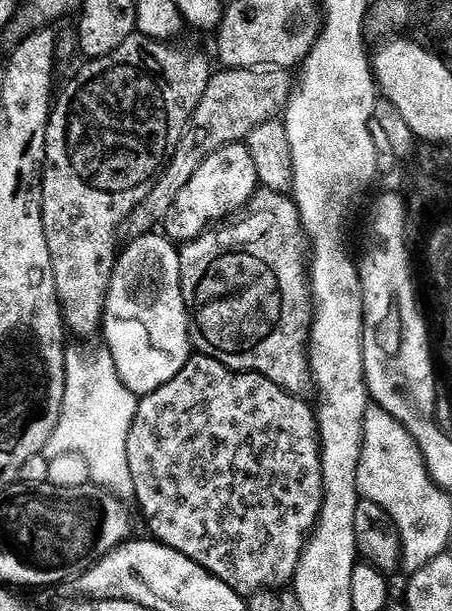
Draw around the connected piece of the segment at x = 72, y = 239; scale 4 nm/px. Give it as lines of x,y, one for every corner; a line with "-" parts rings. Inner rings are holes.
66,143
60,144
58,155
55,148
46,151
41,203
46,245
50,245
56,292
67,330
76,335
97,334
104,322
104,306
118,258
116,233
127,224
129,212
112,212
122,201
98,190
85,190

